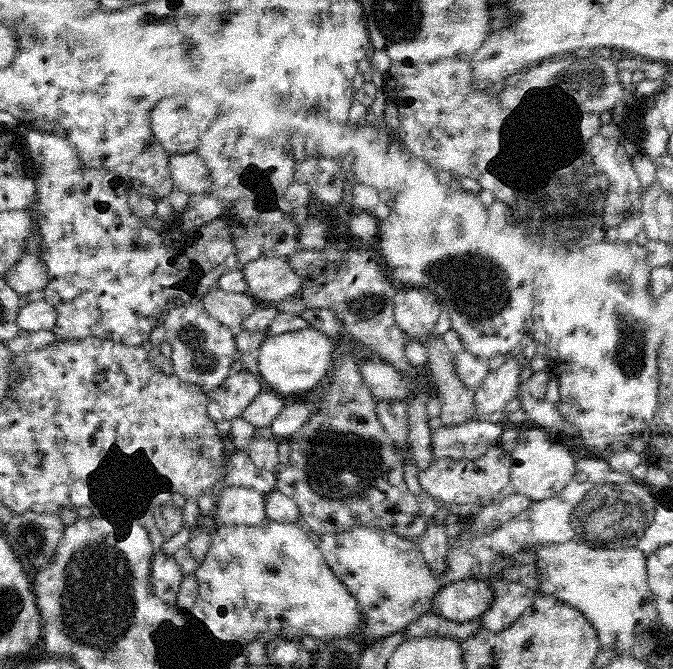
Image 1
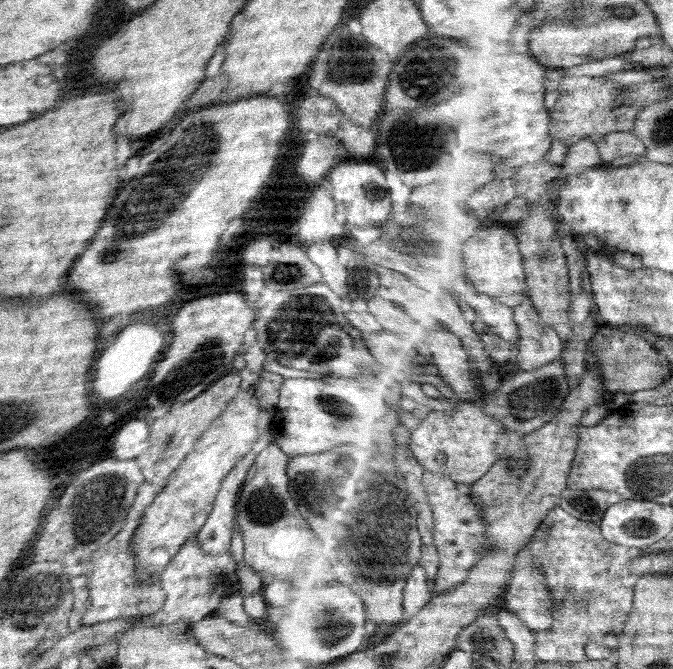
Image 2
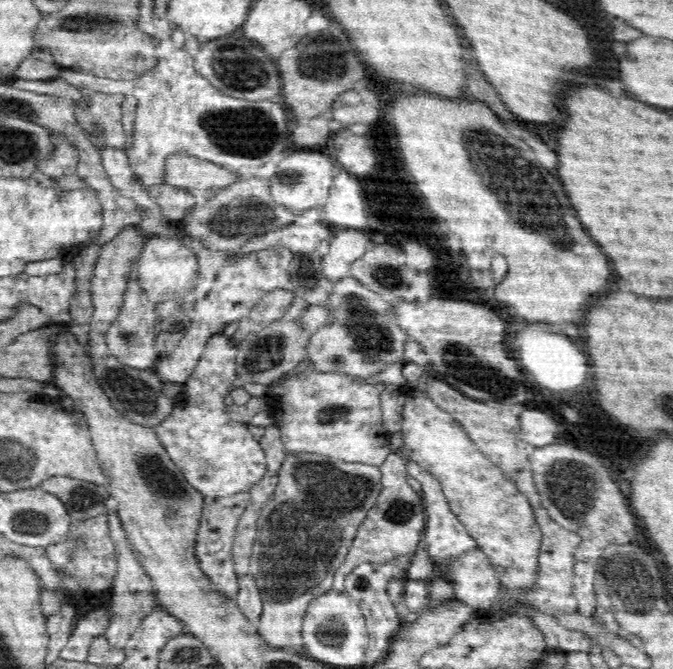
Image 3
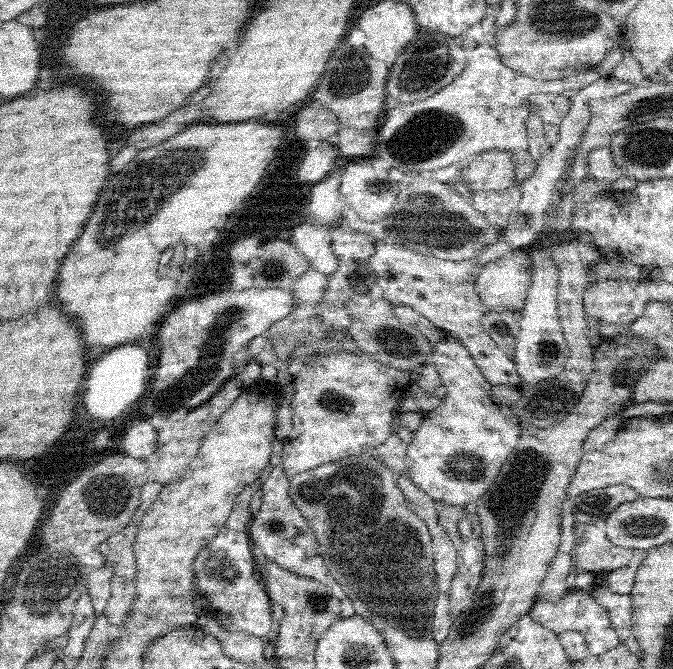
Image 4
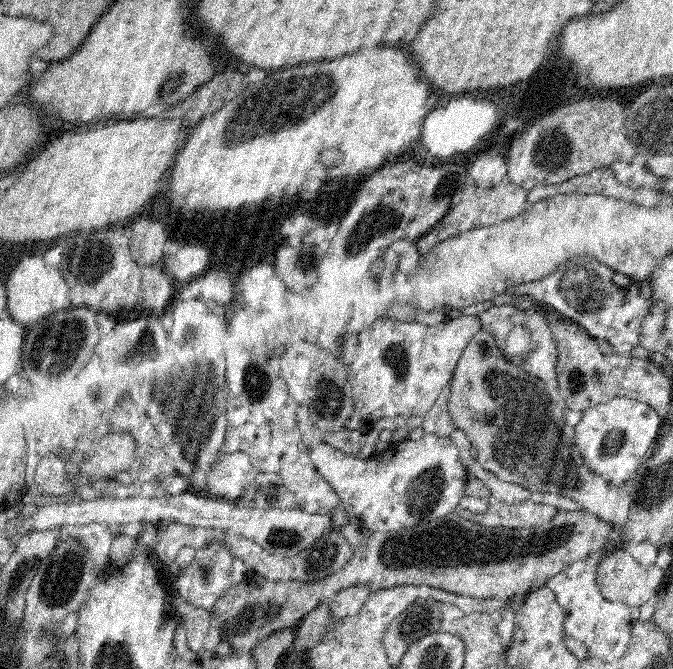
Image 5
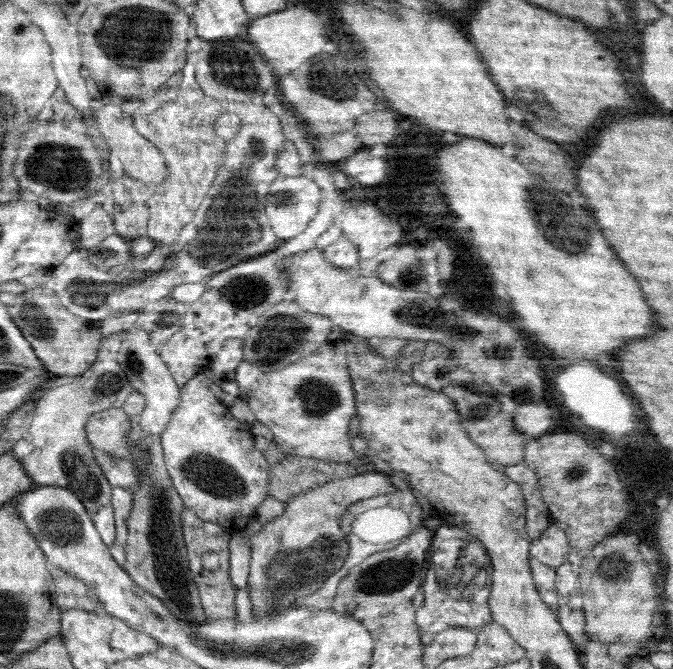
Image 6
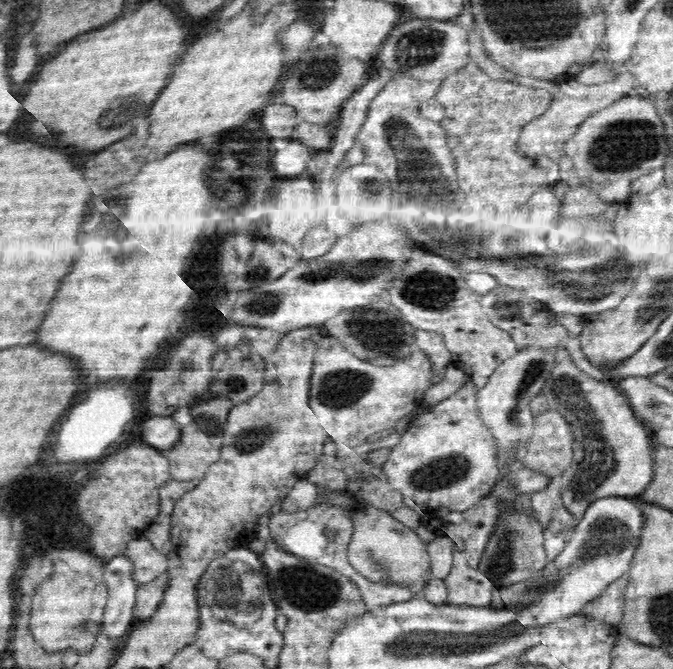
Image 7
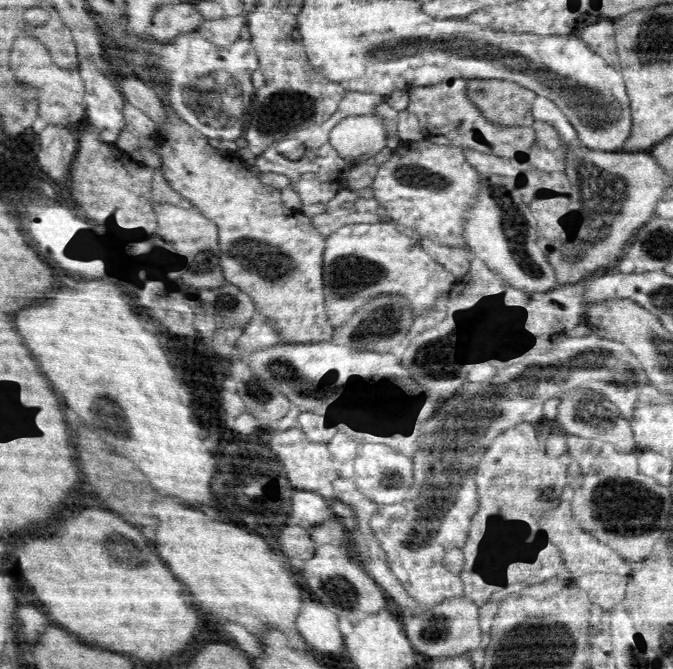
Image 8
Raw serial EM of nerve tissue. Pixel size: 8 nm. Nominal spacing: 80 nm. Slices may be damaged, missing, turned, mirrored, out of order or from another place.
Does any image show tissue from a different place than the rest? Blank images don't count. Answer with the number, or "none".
1

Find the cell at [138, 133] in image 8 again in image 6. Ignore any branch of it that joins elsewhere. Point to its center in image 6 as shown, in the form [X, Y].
[551, 549]

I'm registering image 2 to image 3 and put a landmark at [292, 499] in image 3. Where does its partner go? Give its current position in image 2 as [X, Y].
[376, 481]

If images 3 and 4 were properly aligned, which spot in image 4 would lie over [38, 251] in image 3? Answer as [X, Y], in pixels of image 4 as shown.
[637, 254]

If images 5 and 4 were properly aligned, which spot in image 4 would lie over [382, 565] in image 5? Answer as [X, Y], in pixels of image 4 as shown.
[549, 457]

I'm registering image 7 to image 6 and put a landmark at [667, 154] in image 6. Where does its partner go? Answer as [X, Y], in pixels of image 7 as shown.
[9, 167]

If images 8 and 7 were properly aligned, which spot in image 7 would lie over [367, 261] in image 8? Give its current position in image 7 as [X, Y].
[364, 394]

